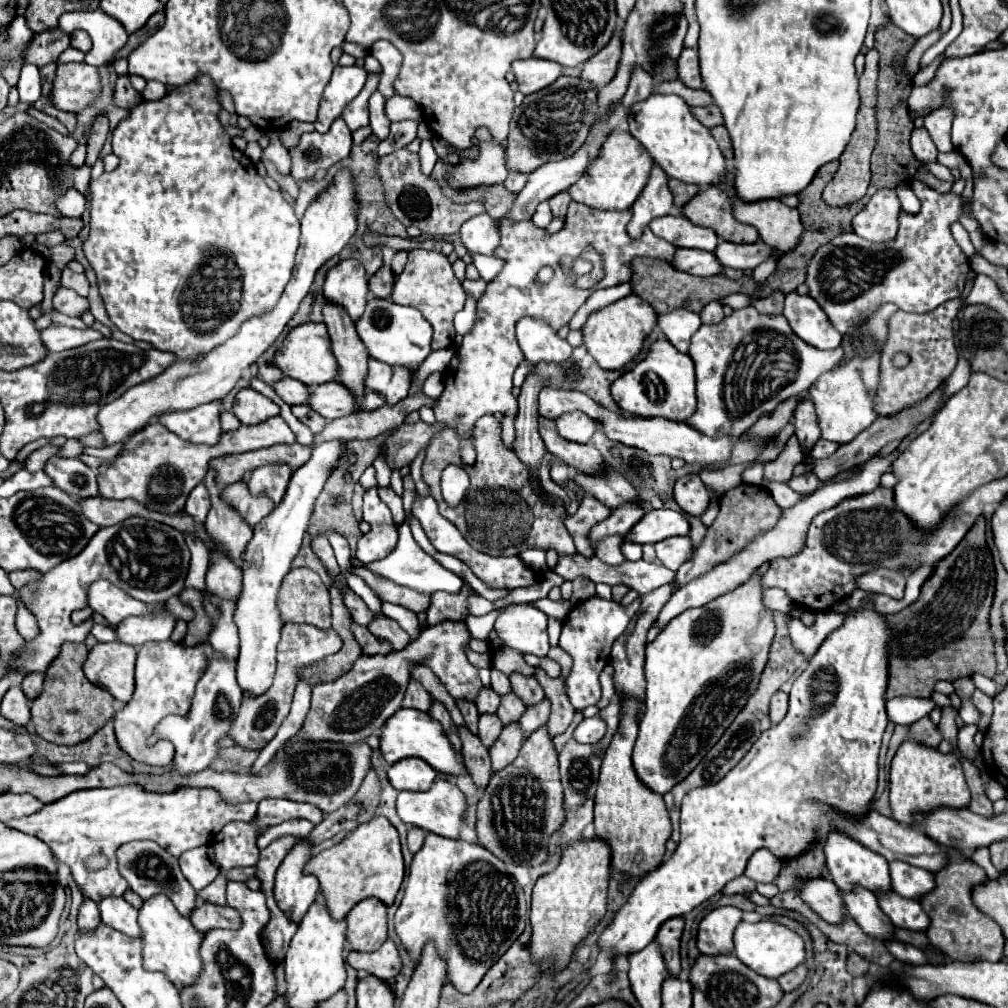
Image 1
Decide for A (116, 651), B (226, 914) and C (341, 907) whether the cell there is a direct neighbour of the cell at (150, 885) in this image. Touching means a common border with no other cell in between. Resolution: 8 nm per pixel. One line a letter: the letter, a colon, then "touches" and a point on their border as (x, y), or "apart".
A: apart
B: touches (194, 908)
C: apart

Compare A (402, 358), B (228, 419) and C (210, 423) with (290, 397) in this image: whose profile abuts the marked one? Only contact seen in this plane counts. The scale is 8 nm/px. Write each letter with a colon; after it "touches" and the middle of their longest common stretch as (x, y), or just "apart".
A: apart
B: apart
C: apart

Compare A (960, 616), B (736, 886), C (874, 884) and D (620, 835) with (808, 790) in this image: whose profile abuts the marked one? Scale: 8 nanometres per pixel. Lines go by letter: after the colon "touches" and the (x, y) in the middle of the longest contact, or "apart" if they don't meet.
A: touches (889, 653)
B: touches (731, 880)
C: touches (829, 833)
D: touches (653, 869)

